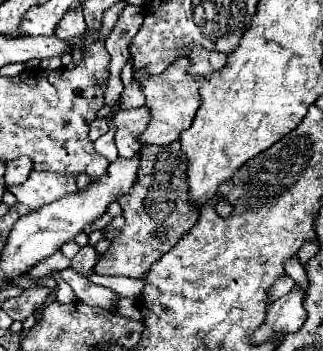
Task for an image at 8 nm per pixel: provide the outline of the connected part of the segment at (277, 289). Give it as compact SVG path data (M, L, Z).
M287 275L282 276L277 282L275 282L275 284L273 284L271 290L269 290L269 298L267 298L267 302L270 304L289 293L294 285L295 282L292 278L289 278Z

